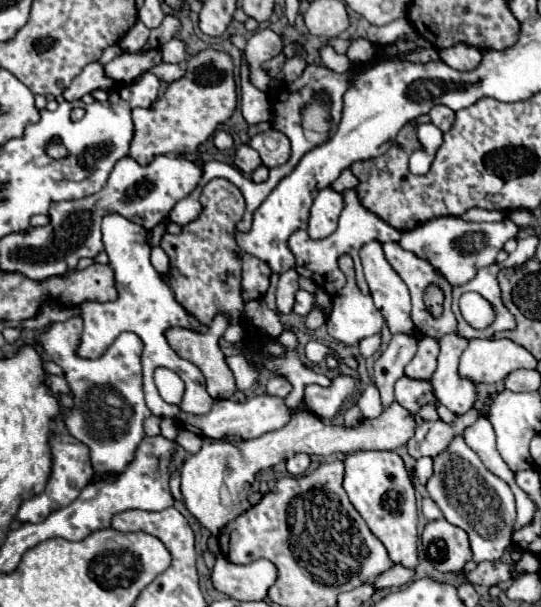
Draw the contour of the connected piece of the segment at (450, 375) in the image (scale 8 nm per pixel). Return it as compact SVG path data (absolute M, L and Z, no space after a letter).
M445 335L439 339L441 353L437 359L437 369L429 383L433 385L435 397L455 415L469 411L477 399L475 385L457 373L459 357L467 347L467 339L459 335Z

